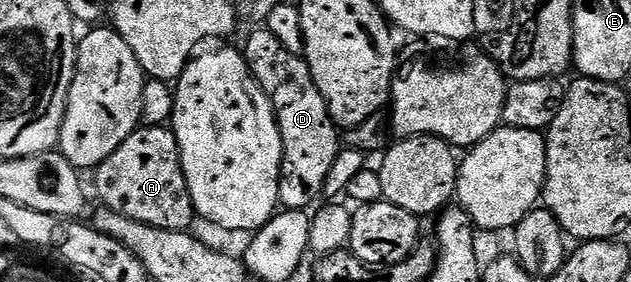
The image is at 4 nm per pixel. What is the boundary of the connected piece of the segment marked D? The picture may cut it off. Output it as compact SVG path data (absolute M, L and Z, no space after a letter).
M264 30L251 33L245 40L243 55L249 64L249 73L257 79L258 89L271 102L283 142L285 159L281 162L280 207L285 210L312 209L318 203L316 200L322 199L325 179L327 174L331 174L331 165L335 163L339 151L339 129L327 110L327 102L323 98L323 94L319 94L319 86L315 86L315 82L311 78L309 64L302 57L291 54L291 50L284 48L276 40L275 34Z

